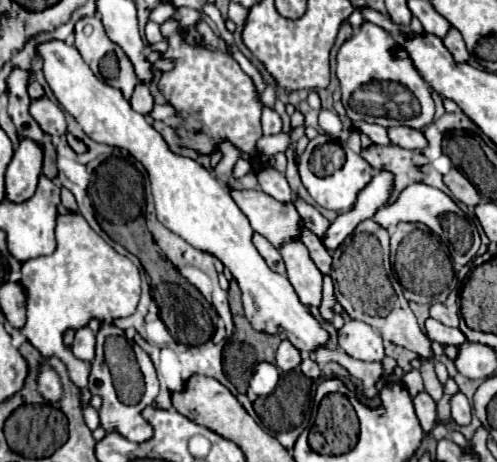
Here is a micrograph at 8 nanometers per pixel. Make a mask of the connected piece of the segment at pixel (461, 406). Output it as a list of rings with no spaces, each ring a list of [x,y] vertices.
[[[457,392],[455,396],[451,396],[449,402],[451,402],[451,418],[459,426],[467,426],[471,422],[471,416],[473,416],[473,410],[471,410],[471,404],[469,404],[467,396]]]

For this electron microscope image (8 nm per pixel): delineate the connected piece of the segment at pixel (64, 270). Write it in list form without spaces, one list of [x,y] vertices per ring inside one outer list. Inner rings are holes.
[[[67,212],[67,214],[57,216],[55,238],[57,238],[57,248],[55,248],[53,254],[43,256],[43,258],[35,258],[31,262],[25,262],[23,268],[21,268],[21,272],[23,272],[21,284],[27,290],[27,324],[21,328],[21,332],[43,356],[61,358],[65,362],[65,366],[69,370],[69,376],[71,376],[75,386],[87,388],[91,366],[87,362],[77,360],[71,354],[71,350],[63,344],[63,332],[67,328],[77,330],[81,326],[87,326],[87,322],[91,318],[113,322],[115,318],[131,316],[135,312],[135,308],[137,308],[139,294],[141,294],[139,270],[129,258],[125,258],[119,252],[115,252],[95,230],[91,230],[87,220],[77,212]]]

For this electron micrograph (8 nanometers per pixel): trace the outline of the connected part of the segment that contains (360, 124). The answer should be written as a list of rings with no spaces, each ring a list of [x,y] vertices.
[[[357,120],[357,122],[353,122],[353,128],[359,134],[365,134],[373,144],[389,144],[387,130],[383,126],[379,126],[379,124],[365,124],[363,120]]]

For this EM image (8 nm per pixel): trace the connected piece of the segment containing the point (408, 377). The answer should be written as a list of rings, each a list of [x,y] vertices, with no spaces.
[[[411,370],[403,376],[403,384],[411,396],[417,396],[422,391],[422,380],[421,374],[417,370]]]

